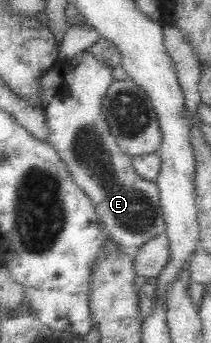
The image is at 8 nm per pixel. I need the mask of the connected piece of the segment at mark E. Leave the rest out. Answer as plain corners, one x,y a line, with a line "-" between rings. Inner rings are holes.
90,49
85,50
76,66
67,61
59,61
49,73
45,73
41,79
41,107
47,120
48,142
57,149
61,159
67,164
73,180
91,199
107,235
121,247
124,253
135,257
143,245
148,244
155,237
164,235
168,226
164,217
164,208
161,206
157,181
148,181
136,173
132,157
120,151
116,137
113,137
108,123
102,116
100,103
113,80
113,66
99,60

